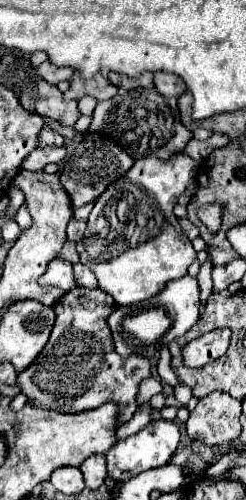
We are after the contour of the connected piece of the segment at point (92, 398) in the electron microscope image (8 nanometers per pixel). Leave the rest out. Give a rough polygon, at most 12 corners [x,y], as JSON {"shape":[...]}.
{"shape":[[103,290],[55,304],[37,360],[17,374],[29,404],[137,412],[143,356],[113,350]]}

